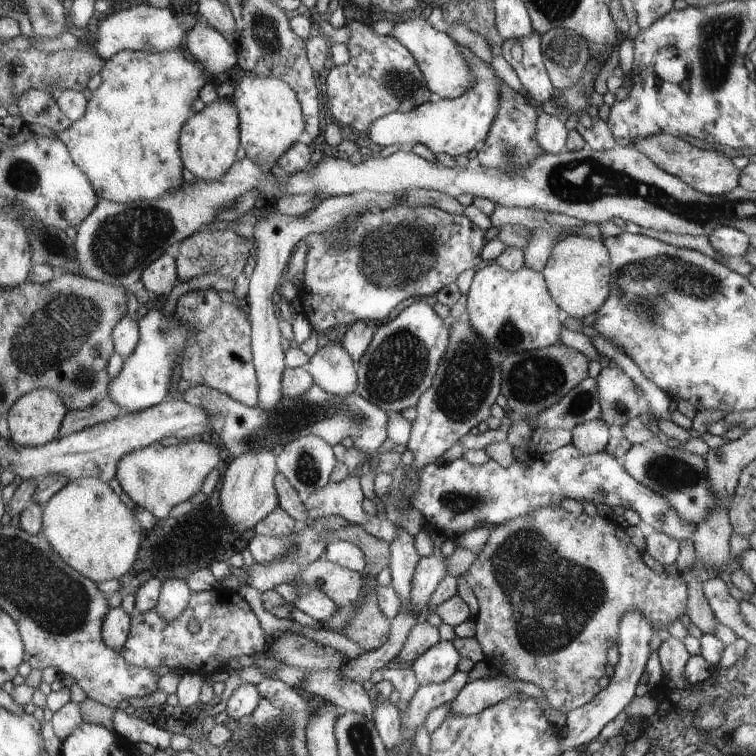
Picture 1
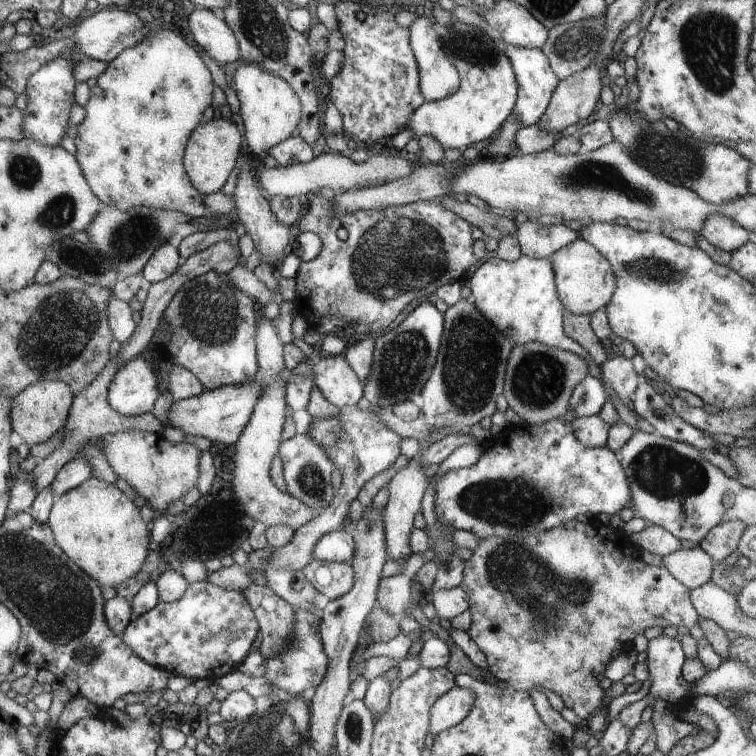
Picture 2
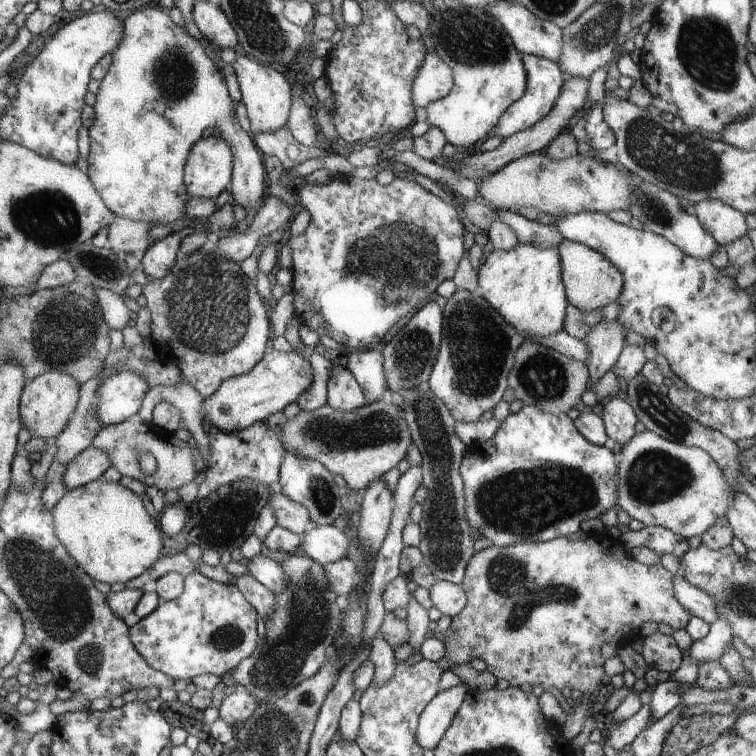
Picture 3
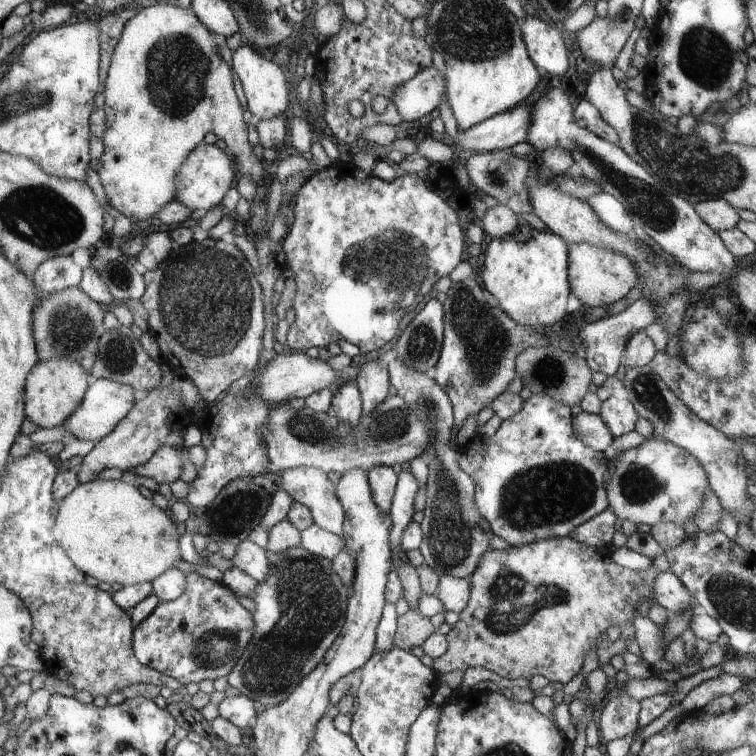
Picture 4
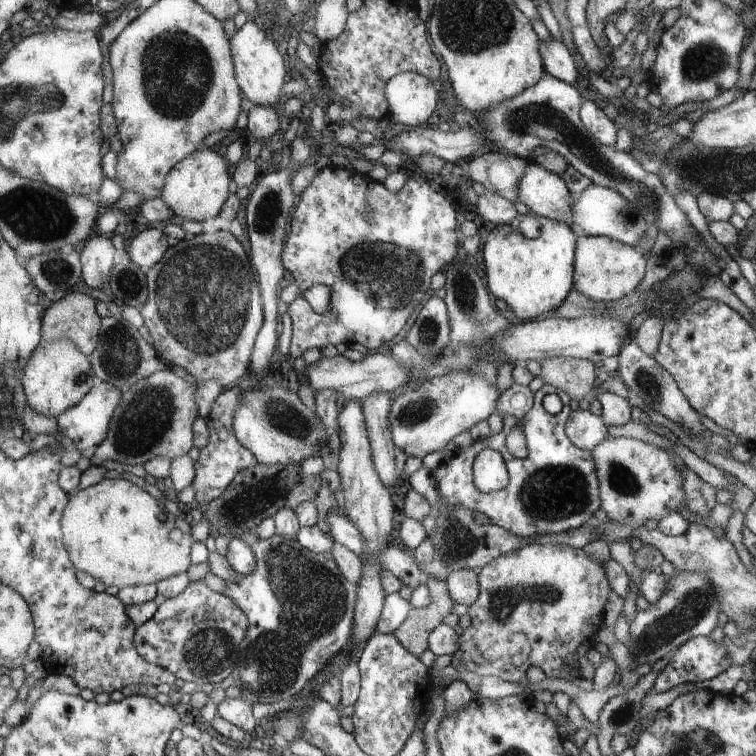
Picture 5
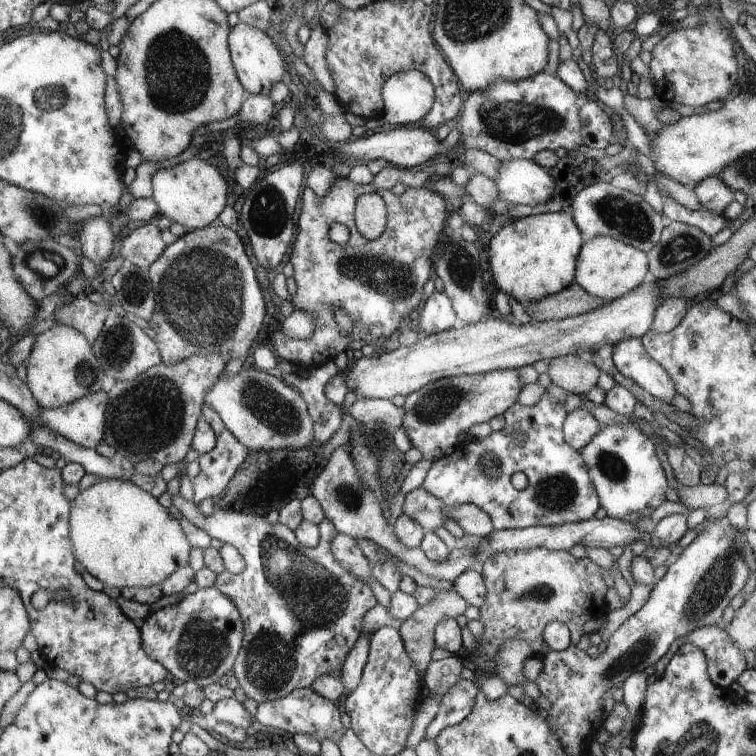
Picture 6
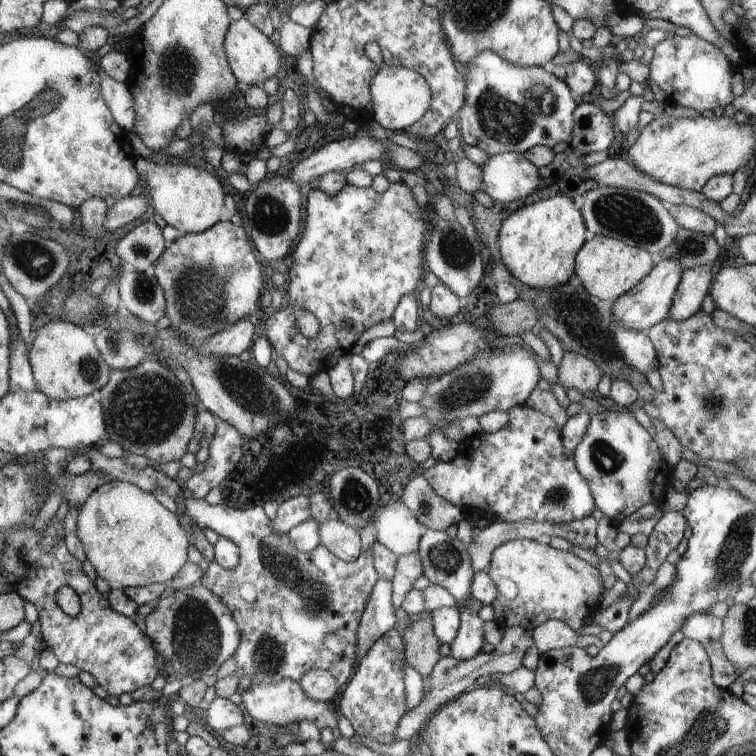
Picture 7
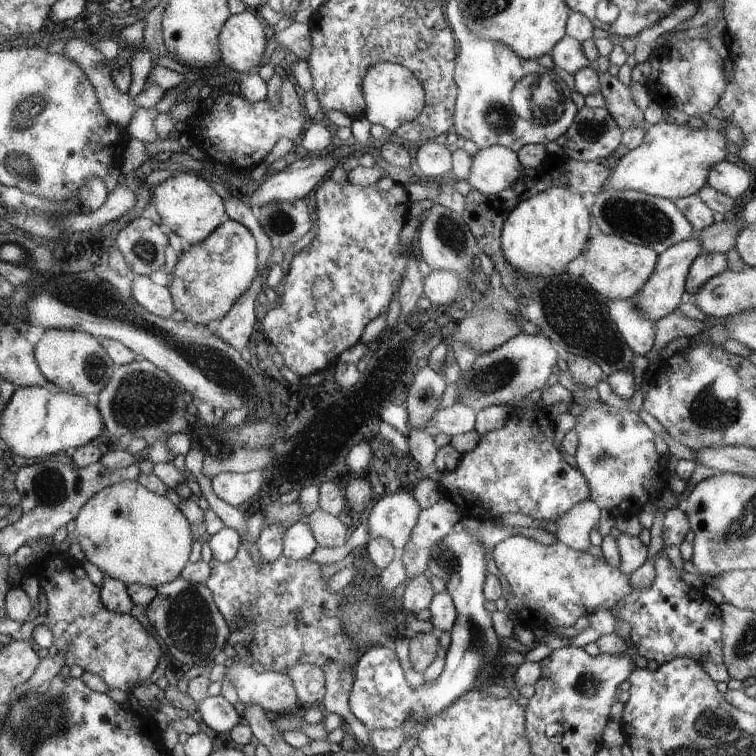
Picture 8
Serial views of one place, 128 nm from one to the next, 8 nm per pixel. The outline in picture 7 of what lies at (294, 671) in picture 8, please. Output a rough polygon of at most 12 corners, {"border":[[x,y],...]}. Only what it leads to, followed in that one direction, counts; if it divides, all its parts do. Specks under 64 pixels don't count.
{"border":[[322,669],[306,672],[298,684],[308,698],[336,701],[344,689]]}

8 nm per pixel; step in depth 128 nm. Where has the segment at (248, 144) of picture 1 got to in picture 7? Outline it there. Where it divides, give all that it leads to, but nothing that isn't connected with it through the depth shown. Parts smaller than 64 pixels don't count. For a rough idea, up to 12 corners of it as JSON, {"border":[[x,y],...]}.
{"border":[[244,17],[224,50],[239,83],[260,87],[282,54]]}

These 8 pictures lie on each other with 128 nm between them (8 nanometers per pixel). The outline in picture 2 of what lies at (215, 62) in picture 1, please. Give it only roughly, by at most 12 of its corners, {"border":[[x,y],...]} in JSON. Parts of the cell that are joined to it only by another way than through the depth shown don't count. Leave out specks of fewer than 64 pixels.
{"border":[[194,10],[183,28],[220,65],[241,56],[224,17]]}

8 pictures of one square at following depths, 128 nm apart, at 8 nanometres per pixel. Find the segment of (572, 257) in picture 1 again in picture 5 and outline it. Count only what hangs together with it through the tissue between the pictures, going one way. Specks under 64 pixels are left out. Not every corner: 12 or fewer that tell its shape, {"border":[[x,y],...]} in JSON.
{"border":[[578,237],[574,290],[610,302],[641,286],[633,245]]}

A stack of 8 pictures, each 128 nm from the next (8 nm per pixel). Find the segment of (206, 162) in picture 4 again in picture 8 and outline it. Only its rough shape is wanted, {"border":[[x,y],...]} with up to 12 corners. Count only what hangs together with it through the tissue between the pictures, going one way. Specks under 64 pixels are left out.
{"border":[[178,172],[152,187],[162,225],[186,245],[222,224],[224,202]]}

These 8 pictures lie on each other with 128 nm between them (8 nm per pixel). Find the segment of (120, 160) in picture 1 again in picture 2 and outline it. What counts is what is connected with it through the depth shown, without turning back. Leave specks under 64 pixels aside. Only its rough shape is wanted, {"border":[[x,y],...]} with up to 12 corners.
{"border":[[154,18],[75,157],[105,207],[200,217],[184,157],[216,84]]}

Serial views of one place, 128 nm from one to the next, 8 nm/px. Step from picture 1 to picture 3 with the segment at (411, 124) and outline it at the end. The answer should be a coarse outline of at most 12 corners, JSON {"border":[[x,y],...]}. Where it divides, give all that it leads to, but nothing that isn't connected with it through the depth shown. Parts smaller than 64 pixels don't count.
{"border":[[484,6],[432,19],[456,86],[420,113],[455,147],[525,95],[513,38]]}

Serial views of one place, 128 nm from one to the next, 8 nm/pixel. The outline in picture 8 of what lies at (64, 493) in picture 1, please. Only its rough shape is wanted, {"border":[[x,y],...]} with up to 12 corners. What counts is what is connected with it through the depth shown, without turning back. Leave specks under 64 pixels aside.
{"border":[[136,481],[74,518],[88,561],[128,586],[180,577],[184,514]]}

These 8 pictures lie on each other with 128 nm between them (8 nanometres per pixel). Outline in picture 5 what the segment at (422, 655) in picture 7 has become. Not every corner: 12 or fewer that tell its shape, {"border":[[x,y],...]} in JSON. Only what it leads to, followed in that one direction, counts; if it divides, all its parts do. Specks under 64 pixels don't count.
{"border":[[427,576],[426,608],[413,607],[393,632],[414,656],[428,650],[430,632],[455,609],[445,581]]}

